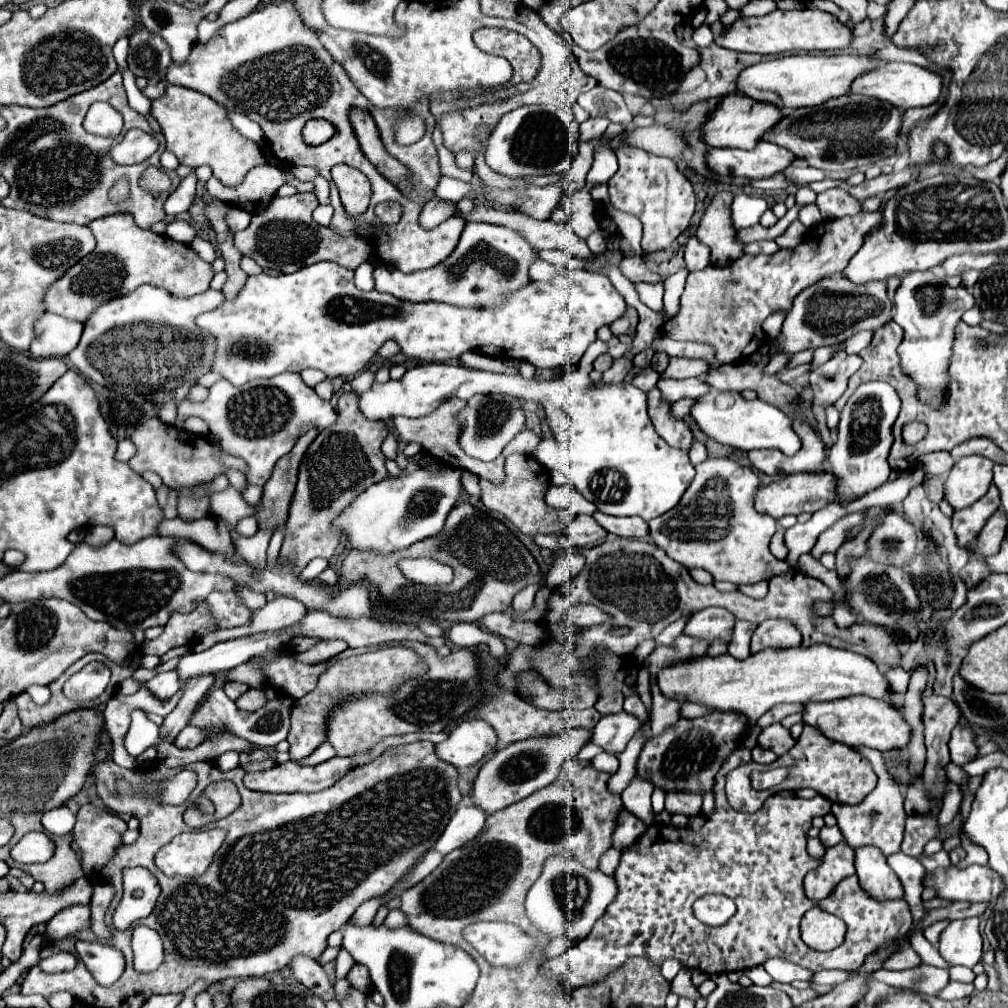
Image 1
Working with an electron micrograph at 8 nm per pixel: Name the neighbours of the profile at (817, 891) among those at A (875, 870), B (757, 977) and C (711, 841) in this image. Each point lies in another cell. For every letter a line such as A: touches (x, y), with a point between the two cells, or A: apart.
A: touches (853, 861)
B: apart
C: touches (830, 894)

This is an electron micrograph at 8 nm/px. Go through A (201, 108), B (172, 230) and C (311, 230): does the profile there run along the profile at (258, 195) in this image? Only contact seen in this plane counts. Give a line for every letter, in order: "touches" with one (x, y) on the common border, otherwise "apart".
A: touches (242, 180)
B: apart
C: touches (266, 208)

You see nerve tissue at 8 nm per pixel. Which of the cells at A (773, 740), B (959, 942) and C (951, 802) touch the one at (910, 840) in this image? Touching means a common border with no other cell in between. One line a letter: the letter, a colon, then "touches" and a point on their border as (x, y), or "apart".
A: apart
B: apart
C: touches (947, 823)

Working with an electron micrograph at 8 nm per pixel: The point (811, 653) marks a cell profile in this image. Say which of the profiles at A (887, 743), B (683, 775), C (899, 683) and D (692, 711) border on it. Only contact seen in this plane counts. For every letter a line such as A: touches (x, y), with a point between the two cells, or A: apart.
A: touches (849, 695)
B: touches (735, 712)
C: touches (888, 686)
D: touches (700, 703)

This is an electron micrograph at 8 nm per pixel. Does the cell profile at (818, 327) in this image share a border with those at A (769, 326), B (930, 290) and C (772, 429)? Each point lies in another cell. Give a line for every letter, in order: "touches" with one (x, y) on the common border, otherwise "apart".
A: touches (780, 330)
B: touches (893, 310)
C: apart

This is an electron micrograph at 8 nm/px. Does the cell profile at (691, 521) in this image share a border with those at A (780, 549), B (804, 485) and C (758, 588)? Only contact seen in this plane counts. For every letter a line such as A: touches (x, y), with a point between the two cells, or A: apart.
A: touches (769, 547)
B: touches (757, 508)
C: touches (754, 582)

